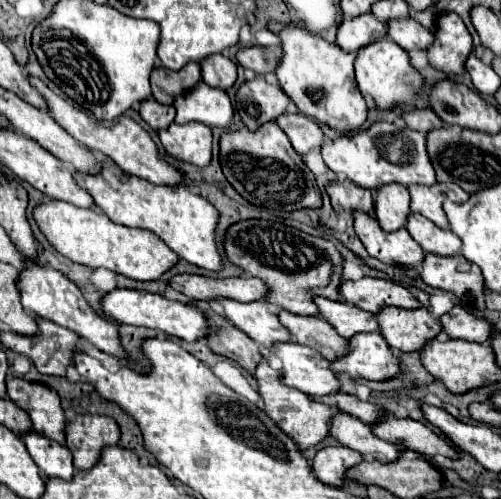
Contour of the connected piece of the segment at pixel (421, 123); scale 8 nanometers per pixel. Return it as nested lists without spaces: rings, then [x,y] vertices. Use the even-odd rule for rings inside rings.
[[[412,109],[412,111],[404,111],[400,115],[404,119],[404,123],[414,129],[414,131],[422,131],[422,133],[428,133],[436,127],[442,127],[444,123],[436,117],[436,113],[432,113],[430,109]]]

